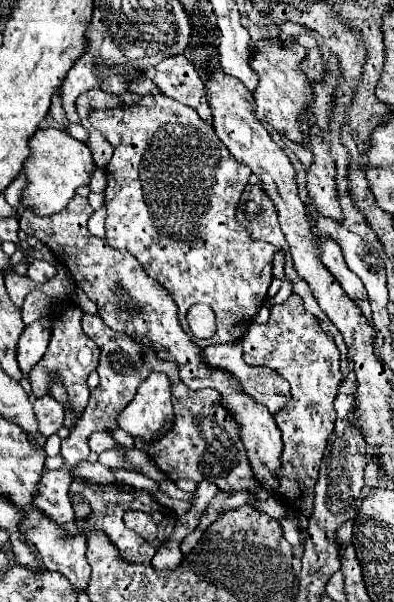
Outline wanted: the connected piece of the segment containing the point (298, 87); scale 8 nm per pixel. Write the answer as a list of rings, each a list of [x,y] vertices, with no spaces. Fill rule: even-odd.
[[[264,38],[256,42],[256,48],[252,52],[252,70],[258,74],[258,88],[250,94],[254,102],[254,114],[260,120],[266,120],[272,128],[286,134],[294,142],[302,142],[302,134],[298,128],[298,114],[308,108],[308,102],[312,100],[310,84],[306,74],[298,68],[300,60],[306,56],[306,50],[290,40],[290,42],[278,42],[272,38]]]

